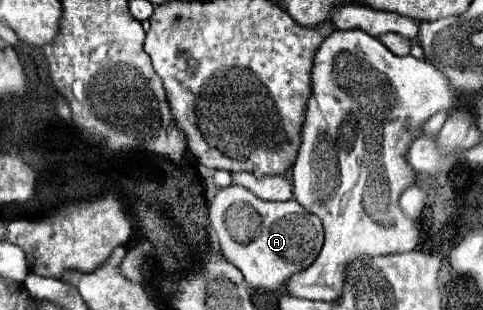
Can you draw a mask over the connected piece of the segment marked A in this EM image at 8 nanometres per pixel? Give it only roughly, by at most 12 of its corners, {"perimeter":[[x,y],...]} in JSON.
{"perimeter":[[219,190],[209,222],[249,288],[281,292],[323,226],[295,200]]}

